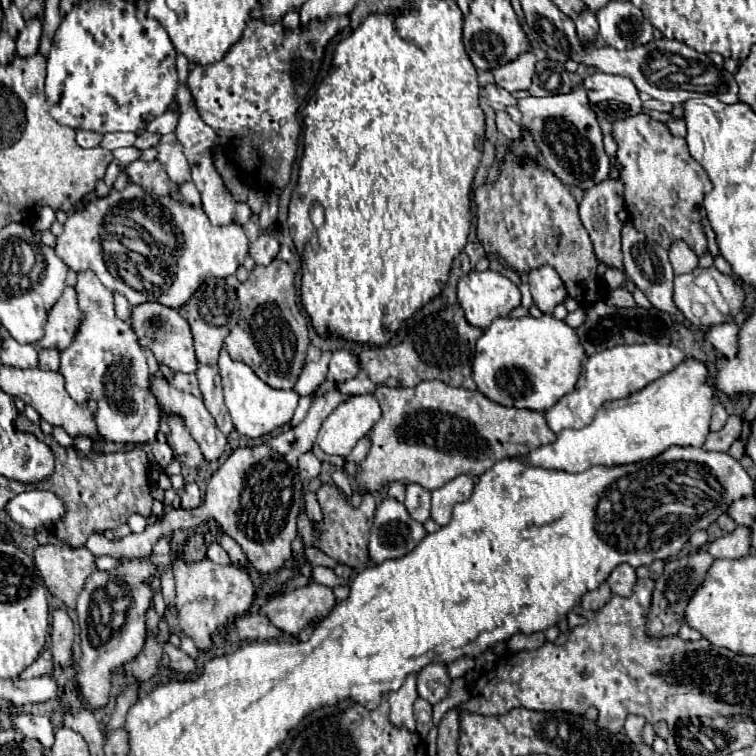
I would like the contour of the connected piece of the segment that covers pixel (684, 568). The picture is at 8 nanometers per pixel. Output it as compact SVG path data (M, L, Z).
M706 550L678 556L678 558L666 562L664 572L656 580L654 602L652 602L652 616L656 616L662 622L660 636L670 636L670 634L676 634L680 630L682 618L684 618L684 608L688 606L688 600L694 596L696 588L700 588L700 584L704 582L704 576L706 576L708 568L712 566L712 562L714 562L714 556L708 554Z

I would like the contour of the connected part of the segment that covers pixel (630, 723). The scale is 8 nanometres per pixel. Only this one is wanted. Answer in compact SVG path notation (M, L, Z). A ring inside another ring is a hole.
M628 716L626 720L626 736L634 742L634 744L642 744L642 728L644 728L646 720L642 716Z

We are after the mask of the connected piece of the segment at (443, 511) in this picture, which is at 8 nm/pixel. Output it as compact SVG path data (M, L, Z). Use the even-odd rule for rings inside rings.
M456 476L442 488L432 492L432 520L440 526L448 524L452 518L452 506L466 502L472 496L474 482L470 476Z

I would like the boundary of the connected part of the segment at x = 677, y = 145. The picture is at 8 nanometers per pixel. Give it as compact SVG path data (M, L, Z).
M646 114L616 120L612 138L618 144L616 162L620 164L620 182L624 184L624 202L632 226L666 250L674 242L684 240L696 256L706 254L708 240L702 228L706 212L702 200L712 190L712 184L704 168L690 156L686 140L672 136L666 124Z

